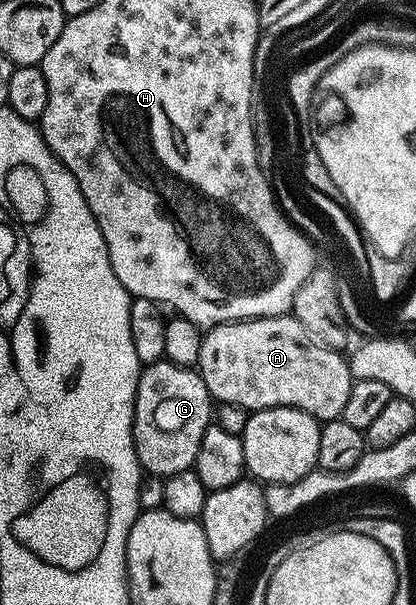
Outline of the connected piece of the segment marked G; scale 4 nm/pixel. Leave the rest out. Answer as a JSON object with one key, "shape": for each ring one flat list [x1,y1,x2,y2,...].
{"shape":[[168,360,142,367,135,390,133,440,139,465,150,474,176,474,194,467,201,448,201,436,212,425,213,399,194,369]]}

